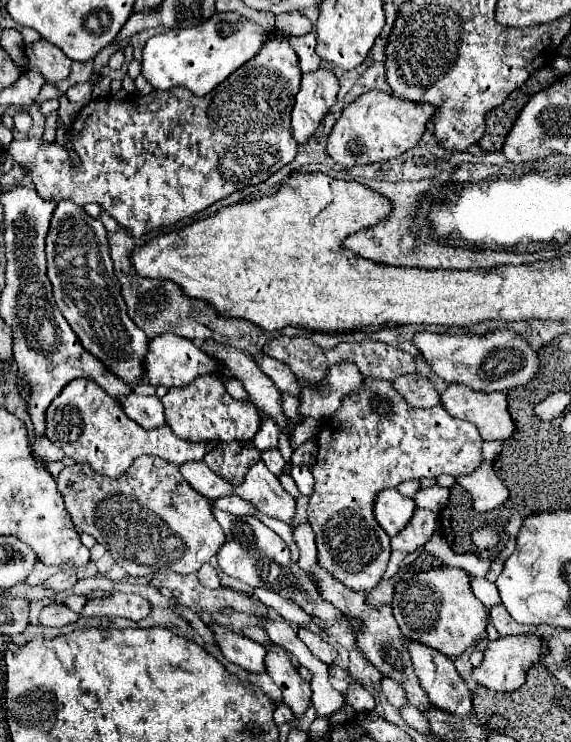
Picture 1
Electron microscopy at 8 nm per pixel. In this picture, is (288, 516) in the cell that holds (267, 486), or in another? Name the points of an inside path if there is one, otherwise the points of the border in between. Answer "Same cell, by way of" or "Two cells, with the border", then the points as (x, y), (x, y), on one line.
Same cell, by way of (277, 503)

